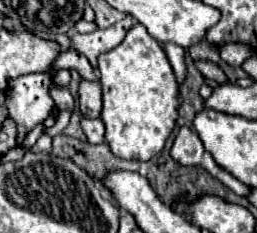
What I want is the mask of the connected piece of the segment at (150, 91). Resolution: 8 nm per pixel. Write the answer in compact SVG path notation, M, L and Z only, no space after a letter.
M138 23L124 41L98 57L104 107L100 119L106 125L106 143L116 157L148 161L162 151L180 109L180 91L172 65L158 41Z

